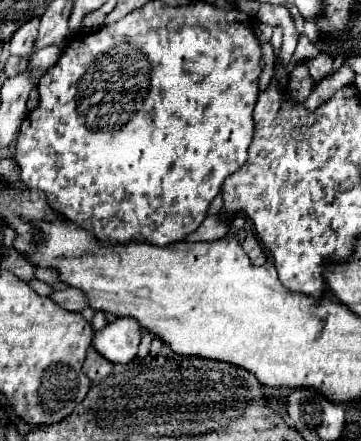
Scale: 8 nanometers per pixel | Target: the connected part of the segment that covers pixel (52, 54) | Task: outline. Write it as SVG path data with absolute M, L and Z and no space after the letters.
M51 45L44 47L38 51L38 55L32 57L30 61L30 69L50 69L58 60L61 51L57 46Z

